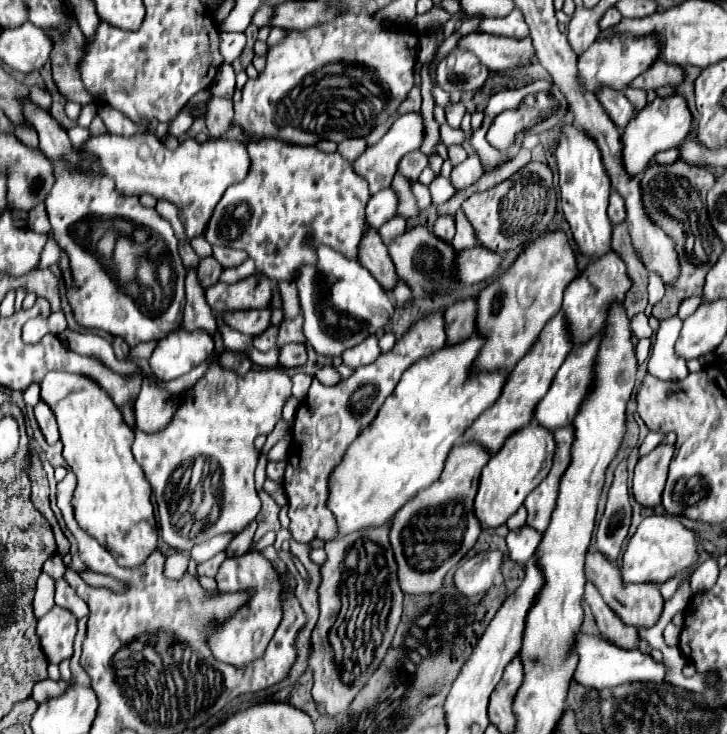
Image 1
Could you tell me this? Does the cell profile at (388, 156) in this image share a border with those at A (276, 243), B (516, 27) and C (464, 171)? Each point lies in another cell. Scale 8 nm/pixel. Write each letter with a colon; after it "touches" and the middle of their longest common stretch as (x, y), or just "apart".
A: touches (362, 177)
B: apart
C: apart

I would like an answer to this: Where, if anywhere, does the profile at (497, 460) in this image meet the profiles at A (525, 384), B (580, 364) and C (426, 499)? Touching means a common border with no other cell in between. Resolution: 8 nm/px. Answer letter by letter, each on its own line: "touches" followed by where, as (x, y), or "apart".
A: touches (510, 435)
B: touches (541, 425)
C: touches (475, 495)

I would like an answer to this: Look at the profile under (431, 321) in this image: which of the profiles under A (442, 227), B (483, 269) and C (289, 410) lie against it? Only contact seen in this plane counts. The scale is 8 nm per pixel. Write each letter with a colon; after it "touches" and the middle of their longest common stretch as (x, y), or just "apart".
A: apart
B: apart
C: touches (296, 413)

